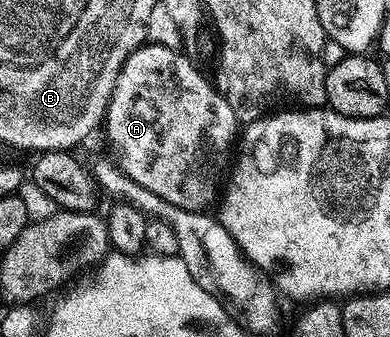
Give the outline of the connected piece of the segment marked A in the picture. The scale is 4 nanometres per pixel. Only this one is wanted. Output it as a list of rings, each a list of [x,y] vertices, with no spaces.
[[[140,45],[127,59],[115,83],[115,91],[105,112],[103,134],[109,140],[109,153],[113,161],[127,176],[176,207],[204,213],[209,209],[208,205],[216,201],[218,204],[222,196],[223,182],[235,157],[239,122],[225,94],[217,89],[210,78],[208,81],[183,54],[162,45]]]

